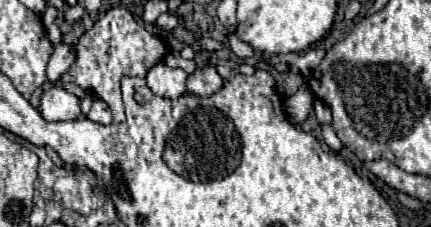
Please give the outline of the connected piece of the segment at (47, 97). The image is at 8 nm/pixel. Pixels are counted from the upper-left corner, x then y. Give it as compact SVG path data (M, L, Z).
M51 86L41 96L41 114L47 122L75 120L81 116L79 98L61 86Z

